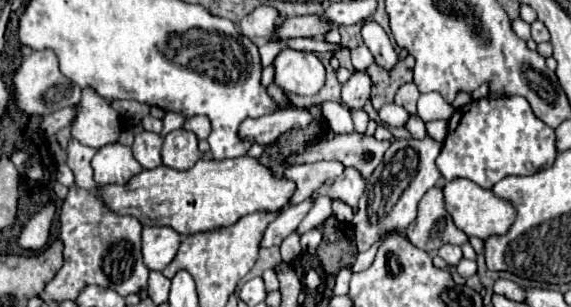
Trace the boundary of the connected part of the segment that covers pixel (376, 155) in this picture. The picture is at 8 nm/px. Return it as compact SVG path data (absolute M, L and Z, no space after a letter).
M351 132L335 136L333 140L321 140L315 146L309 146L307 150L299 154L289 154L283 160L283 166L295 166L295 164L307 164L307 162L319 162L319 160L339 160L345 166L353 166L359 170L359 174L367 180L373 170L383 160L385 150L391 142L387 140L375 140L373 136Z

